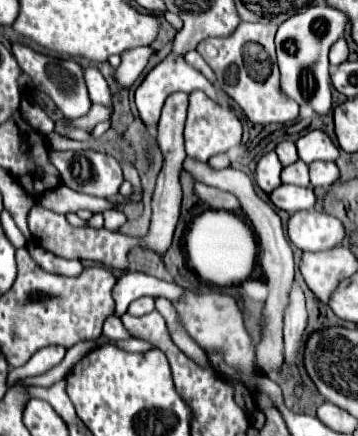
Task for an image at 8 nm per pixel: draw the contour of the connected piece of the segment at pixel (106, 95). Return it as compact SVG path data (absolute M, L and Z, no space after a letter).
M86 67L84 69L84 77L86 77L86 85L88 85L88 93L90 93L92 103L112 109L114 107L112 91L110 91L106 79L102 77L102 73L96 67Z

